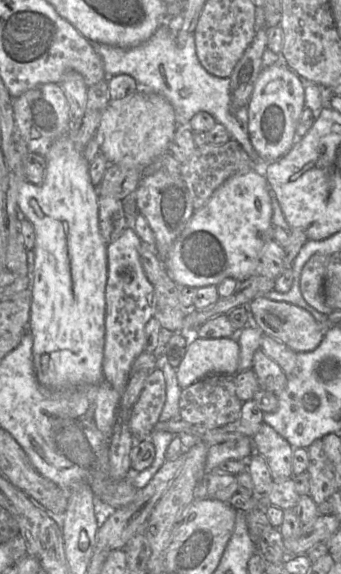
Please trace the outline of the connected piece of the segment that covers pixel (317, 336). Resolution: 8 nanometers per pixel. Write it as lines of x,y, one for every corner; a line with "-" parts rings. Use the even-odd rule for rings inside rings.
265,297
254,298
247,305
252,323
263,334
270,336
296,353
316,349
323,340
325,329
307,310
286,302
276,302

